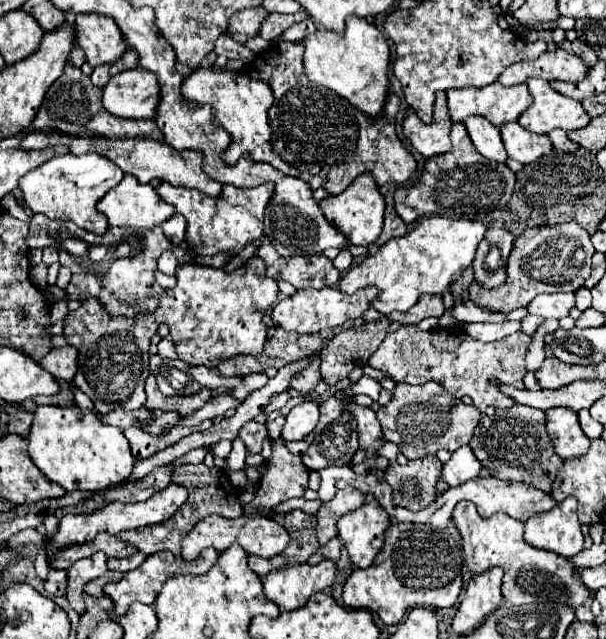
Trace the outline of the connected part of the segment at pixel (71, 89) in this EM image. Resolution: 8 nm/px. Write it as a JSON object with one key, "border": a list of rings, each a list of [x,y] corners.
{"border":[[[65,64],[63,74],[51,84],[47,90],[37,116],[33,120],[33,128],[43,130],[61,130],[65,134],[95,134],[95,136],[107,136],[107,138],[133,138],[133,136],[149,136],[153,140],[163,142],[163,134],[159,132],[155,120],[131,120],[131,118],[119,118],[109,114],[101,104],[101,88],[97,88],[89,76],[85,76],[79,68],[73,64]]]}

